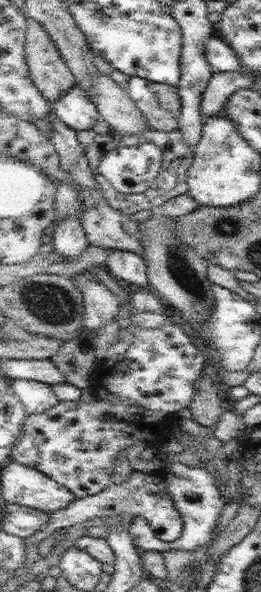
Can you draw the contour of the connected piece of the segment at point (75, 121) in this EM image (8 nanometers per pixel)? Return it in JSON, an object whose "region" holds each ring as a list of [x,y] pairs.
{"region":[[[76,86],[60,101],[54,104],[56,116],[77,131],[92,130],[102,120],[99,105],[88,96],[85,88]]]}

